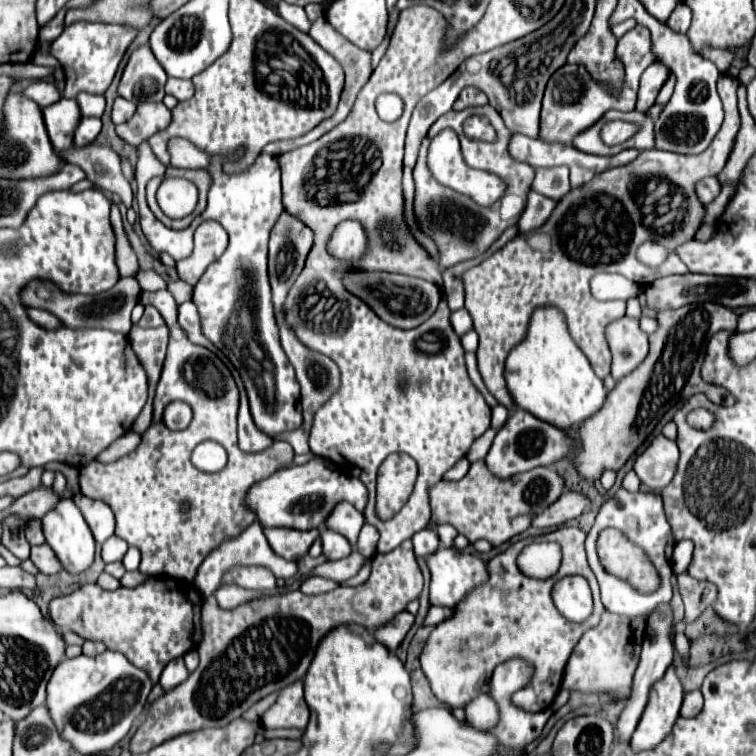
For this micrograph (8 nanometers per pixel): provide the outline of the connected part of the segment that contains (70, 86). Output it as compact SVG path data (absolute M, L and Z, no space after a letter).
M77 21L65 27L65 31L51 43L49 49L49 53L61 63L65 71L65 97L75 97L81 91L104 94L137 33L139 31L129 25L105 25L89 21Z

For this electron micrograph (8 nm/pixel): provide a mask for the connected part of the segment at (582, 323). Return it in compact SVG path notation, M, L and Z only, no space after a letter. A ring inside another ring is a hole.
M722 74L718 79L717 91L723 101L725 121L713 143L699 155L679 155L653 149L655 121L649 119L647 113L636 110L606 112L598 122L573 139L575 147L579 151L595 155L615 155L623 149L633 147L639 149L641 155L629 165L599 173L593 181L589 181L589 185L573 187L565 197L557 201L551 217L539 229L519 233L483 263L465 271L465 309L471 313L475 331L479 335L479 373L485 387L503 407L515 407L503 375L505 359L509 351L527 337L529 321L537 307L557 307L565 315L569 335L587 355L593 371L603 379L611 371L611 351L605 339L605 327L625 315L625 301L597 301L589 289L591 277L595 273L619 273L635 283L651 285L655 279L661 279L665 275L689 273L675 249L695 237L705 217L705 207L697 199L695 185L709 175L717 175L721 167L725 167L733 151L733 143L741 123L735 95L739 85L737 78L730 74ZM613 120L635 121L643 123L643 127L629 141L609 147L601 141L600 130L605 123ZM591 201L599 205L605 203L603 211L593 211ZM657 239L661 239L661 245L669 249L669 255L659 267L649 267L641 263L635 253L641 243Z

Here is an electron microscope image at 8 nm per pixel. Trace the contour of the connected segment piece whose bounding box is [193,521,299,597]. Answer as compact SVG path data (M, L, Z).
M255 521L255 523L249 525L241 535L237 535L237 537L233 537L233 539L225 539L217 549L213 549L213 551L205 557L205 561L203 561L203 563L199 565L199 569L197 569L197 575L195 575L195 579L193 579L193 585L197 587L197 591L199 591L203 597L213 595L215 589L219 587L219 583L221 583L221 575L225 573L225 567L231 567L231 565L235 565L235 563L241 563L241 565L265 565L265 567L269 567L279 579L285 579L285 581L291 579L291 577L297 573L299 563L297 563L297 561L281 559L281 557L275 555L271 549L265 549L265 545L269 545L269 543L267 543L267 539L265 539L265 535L263 535L263 527L261 527L259 521Z

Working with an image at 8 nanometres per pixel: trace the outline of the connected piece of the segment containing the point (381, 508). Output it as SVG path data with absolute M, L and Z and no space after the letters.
M405 453L389 455L377 477L377 516L387 520L397 514L413 491L417 463Z

